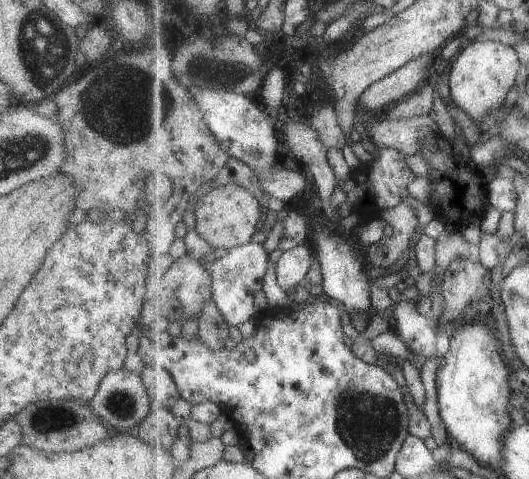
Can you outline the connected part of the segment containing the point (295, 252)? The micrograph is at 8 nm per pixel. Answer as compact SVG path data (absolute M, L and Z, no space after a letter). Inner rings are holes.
M297 245L282 253L276 263L276 280L279 287L284 291L304 284L311 270L315 250L310 246Z

